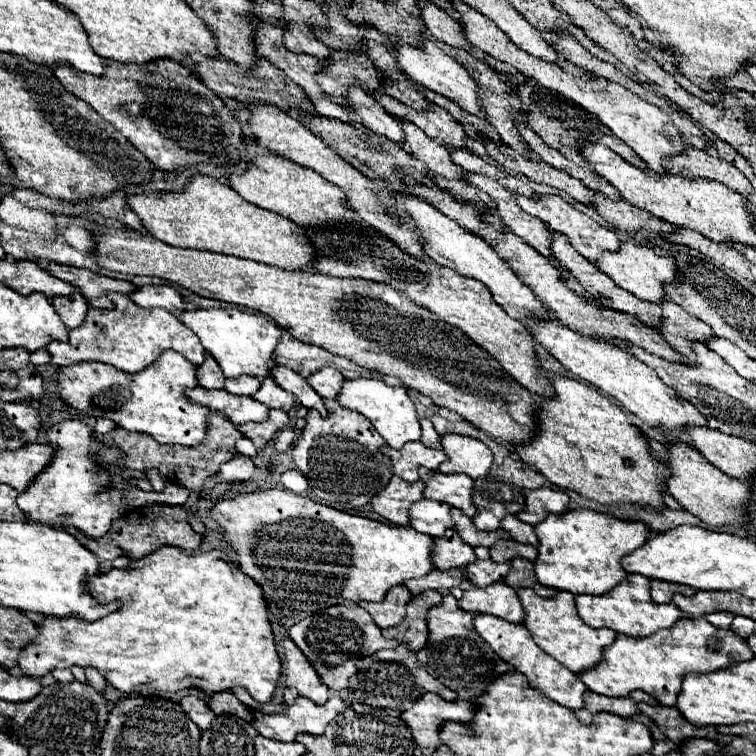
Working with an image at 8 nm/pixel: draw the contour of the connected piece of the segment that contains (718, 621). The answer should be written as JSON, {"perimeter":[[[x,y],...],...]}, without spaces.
{"perimeter":[[[718,611],[718,613],[710,613],[710,615],[704,615],[704,619],[706,619],[706,621],[710,621],[714,627],[720,627],[720,629],[728,629],[728,627],[730,627],[730,621],[734,619],[734,615],[732,615],[732,613],[722,613],[722,611]]]}

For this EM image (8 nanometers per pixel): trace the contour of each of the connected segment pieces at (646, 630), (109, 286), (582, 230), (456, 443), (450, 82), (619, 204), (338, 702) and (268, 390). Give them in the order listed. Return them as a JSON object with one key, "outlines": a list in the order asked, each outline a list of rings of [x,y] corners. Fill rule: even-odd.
{"outlines":[[[[628,575],[616,589],[604,595],[578,595],[576,607],[580,619],[590,627],[608,627],[616,633],[624,633],[630,637],[646,637],[656,633],[662,627],[672,627],[682,615],[682,611],[674,603],[658,605],[650,597],[650,579],[640,575]]],[[[50,263],[48,265],[48,271],[78,287],[80,293],[88,299],[88,303],[96,309],[114,309],[114,303],[106,297],[108,291],[120,291],[120,293],[134,293],[136,287],[128,281],[120,281],[120,279],[110,279],[110,277],[104,277],[104,275],[98,275],[98,273],[92,273],[88,269],[78,269],[78,267],[68,267],[68,265],[56,265],[56,263]]],[[[516,195],[516,201],[518,201],[518,205],[526,213],[530,213],[534,217],[540,217],[544,223],[548,223],[550,229],[568,235],[568,239],[572,241],[574,249],[578,249],[578,253],[584,255],[588,261],[596,261],[596,257],[602,251],[606,251],[606,249],[608,251],[616,251],[618,249],[618,235],[616,235],[616,231],[612,231],[610,227],[604,227],[604,225],[596,223],[594,219],[590,219],[588,215],[580,213],[570,203],[566,203],[560,195],[542,195],[542,197],[522,197],[522,195]]],[[[446,433],[442,435],[442,447],[444,453],[448,455],[448,461],[442,463],[442,473],[464,473],[472,479],[486,477],[490,473],[492,465],[492,451],[488,445],[474,437],[466,435],[456,435],[456,433]]],[[[428,37],[422,39],[422,49],[410,49],[408,45],[400,45],[400,41],[394,41],[394,49],[398,49],[398,53],[394,53],[394,57],[398,57],[398,65],[402,65],[404,73],[410,75],[410,79],[422,83],[424,87],[456,101],[462,109],[466,109],[472,115],[478,117],[486,117],[486,111],[480,107],[478,101],[478,87],[472,81],[472,77],[466,73],[466,69],[462,65],[458,65],[458,61],[450,55],[446,55],[442,49],[438,49],[434,45],[434,41],[430,41]]],[[[596,193],[592,209],[600,217],[604,217],[604,221],[608,221],[614,229],[622,231],[646,229],[654,233],[674,231],[674,225],[670,225],[668,221],[662,221],[660,217],[654,217],[652,213],[646,213],[644,209],[630,205],[628,201],[610,201],[608,197],[602,197],[602,193]]],[[[332,695],[324,705],[316,705],[306,697],[298,697],[294,705],[290,705],[282,713],[266,715],[254,711],[254,727],[260,735],[274,739],[274,741],[294,741],[298,733],[320,735],[326,725],[342,715],[348,705],[338,697]]],[[[270,377],[262,379],[262,387],[252,395],[256,401],[268,405],[270,409],[282,409],[282,411],[290,411],[296,405],[296,399],[292,393],[286,393],[284,389],[278,387],[278,383]]]]}

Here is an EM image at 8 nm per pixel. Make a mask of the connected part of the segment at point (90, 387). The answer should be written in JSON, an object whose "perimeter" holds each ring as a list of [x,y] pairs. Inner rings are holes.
{"perimeter":[[[176,351],[162,353],[150,367],[140,373],[124,373],[108,363],[78,363],[62,367],[58,387],[62,399],[94,417],[108,417],[128,431],[140,431],[154,437],[158,443],[200,445],[208,431],[210,409],[194,405],[186,397],[186,389],[196,387],[196,365]]]}

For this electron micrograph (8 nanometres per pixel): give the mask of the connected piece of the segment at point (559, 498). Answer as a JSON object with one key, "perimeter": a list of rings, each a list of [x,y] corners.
{"perimeter":[[[542,487],[542,489],[536,489],[536,491],[524,491],[524,495],[526,495],[526,509],[522,513],[518,513],[518,519],[524,521],[524,523],[538,525],[550,513],[560,515],[560,513],[568,511],[570,497],[562,489]]]}

